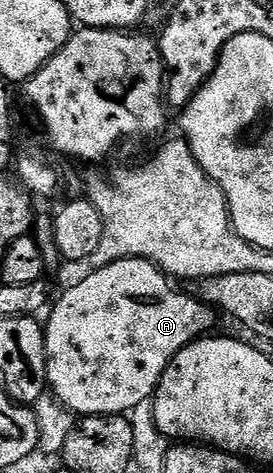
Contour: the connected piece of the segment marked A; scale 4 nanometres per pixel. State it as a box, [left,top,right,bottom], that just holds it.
[44,258,216,417]

